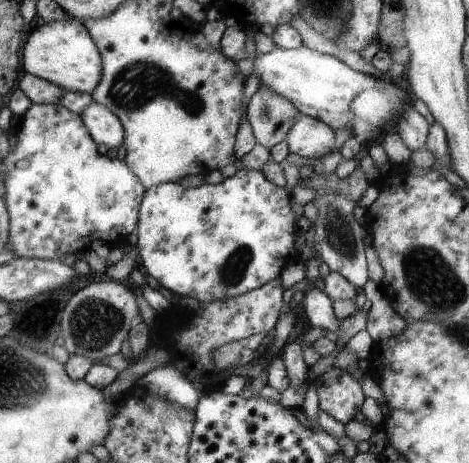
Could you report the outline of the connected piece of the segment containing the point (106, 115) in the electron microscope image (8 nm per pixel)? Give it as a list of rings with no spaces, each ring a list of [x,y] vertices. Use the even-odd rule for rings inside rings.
[[[91,101],[81,114],[87,129],[99,144],[103,143],[108,148],[117,148],[126,141],[125,126],[115,111],[97,101]]]

